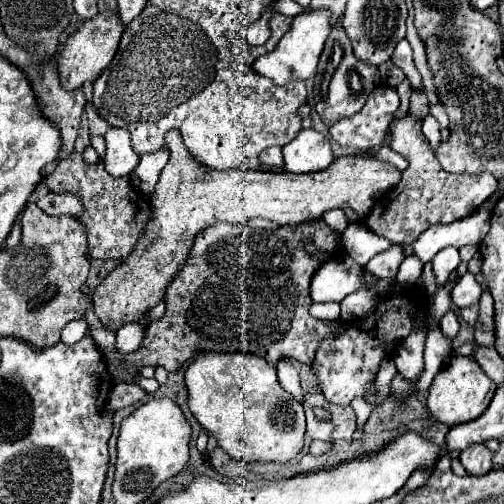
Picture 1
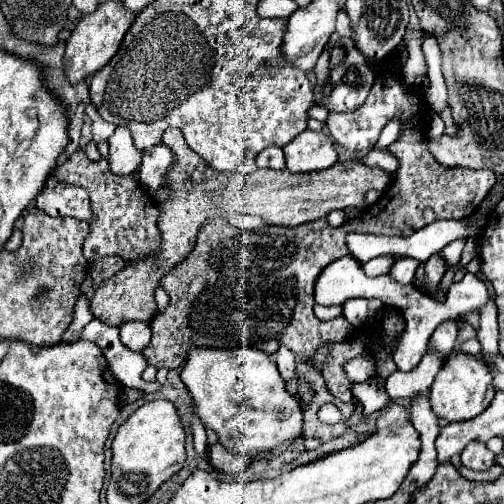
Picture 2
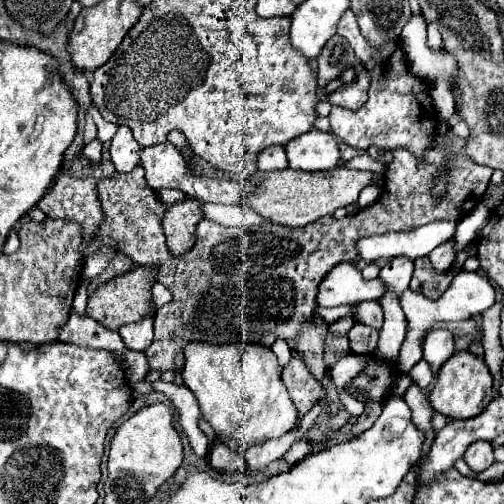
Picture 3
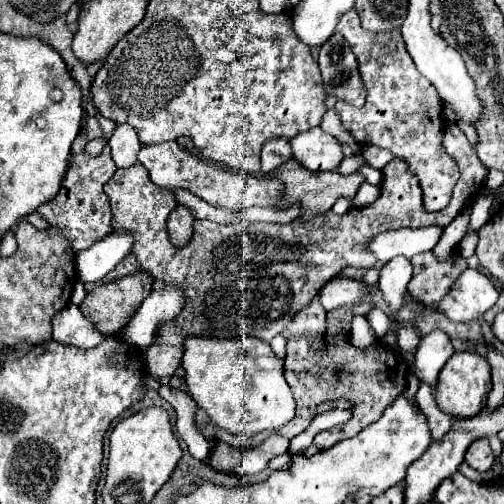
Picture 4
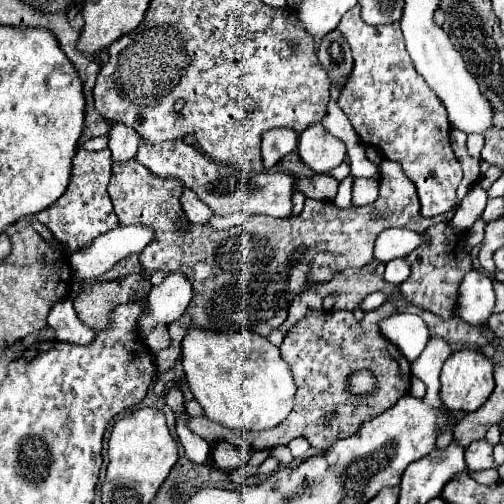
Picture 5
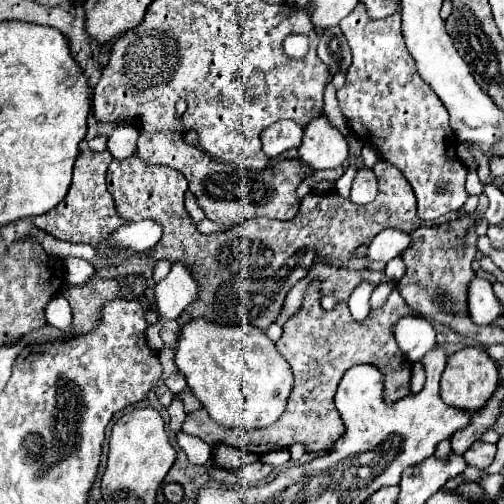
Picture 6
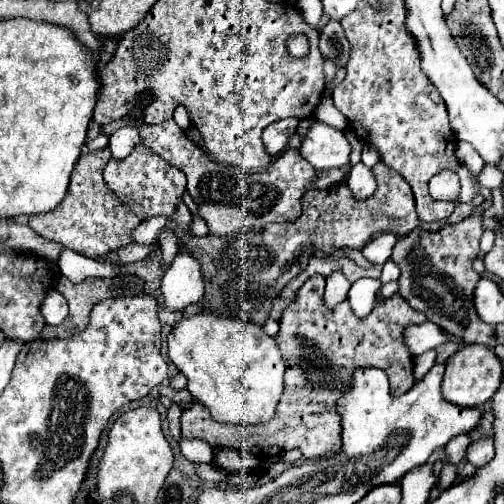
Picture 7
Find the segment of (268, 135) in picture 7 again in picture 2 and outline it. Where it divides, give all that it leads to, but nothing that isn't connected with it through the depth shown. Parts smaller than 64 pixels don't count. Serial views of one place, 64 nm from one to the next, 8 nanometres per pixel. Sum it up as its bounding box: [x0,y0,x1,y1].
[256,146,286,170]

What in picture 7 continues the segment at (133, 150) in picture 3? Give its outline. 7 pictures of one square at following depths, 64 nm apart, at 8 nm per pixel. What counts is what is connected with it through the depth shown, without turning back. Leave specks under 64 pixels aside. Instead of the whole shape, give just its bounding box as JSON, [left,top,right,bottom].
[110,126,140,158]

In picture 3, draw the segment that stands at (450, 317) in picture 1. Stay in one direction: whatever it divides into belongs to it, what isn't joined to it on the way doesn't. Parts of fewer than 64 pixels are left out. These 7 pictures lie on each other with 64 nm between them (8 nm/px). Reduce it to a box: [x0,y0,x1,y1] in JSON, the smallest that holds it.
[424,328,454,372]

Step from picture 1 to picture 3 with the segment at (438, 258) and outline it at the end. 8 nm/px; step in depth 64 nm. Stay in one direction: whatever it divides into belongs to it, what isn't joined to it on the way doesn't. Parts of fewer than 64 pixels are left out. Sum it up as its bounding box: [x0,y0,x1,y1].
[454,204,488,252]

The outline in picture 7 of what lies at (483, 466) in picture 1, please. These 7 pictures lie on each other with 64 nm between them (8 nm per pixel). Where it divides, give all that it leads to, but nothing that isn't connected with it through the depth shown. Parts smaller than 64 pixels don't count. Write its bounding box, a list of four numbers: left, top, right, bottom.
[466,438,494,468]

